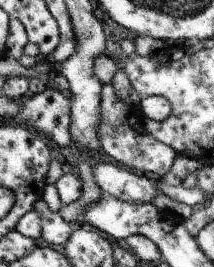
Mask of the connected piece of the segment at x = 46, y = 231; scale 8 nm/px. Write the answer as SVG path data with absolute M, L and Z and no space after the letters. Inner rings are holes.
M42 198L33 203L33 210L39 215L40 236L43 240L53 246L57 244L63 247L72 233L68 222L61 219L57 213L50 211Z

